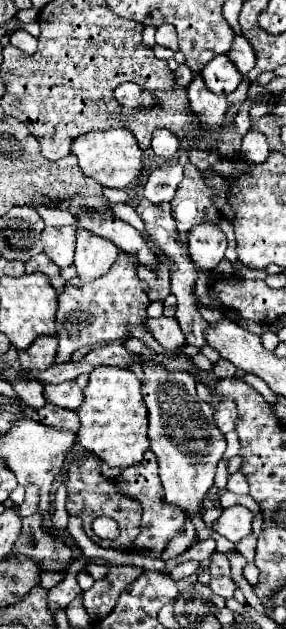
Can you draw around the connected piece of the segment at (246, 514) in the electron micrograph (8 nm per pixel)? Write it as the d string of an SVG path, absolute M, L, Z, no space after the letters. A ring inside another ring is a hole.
M244 506L224 508L220 518L212 524L212 528L218 534L226 536L230 542L238 542L252 532L252 516L254 514Z

